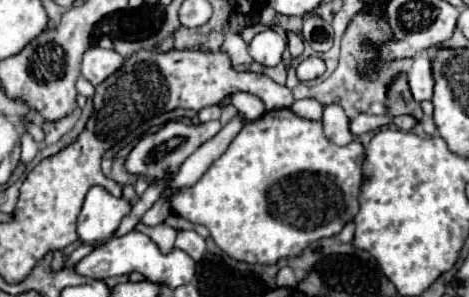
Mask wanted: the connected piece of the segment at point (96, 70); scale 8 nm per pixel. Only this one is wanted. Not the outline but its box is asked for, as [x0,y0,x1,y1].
[81,47,125,85]

